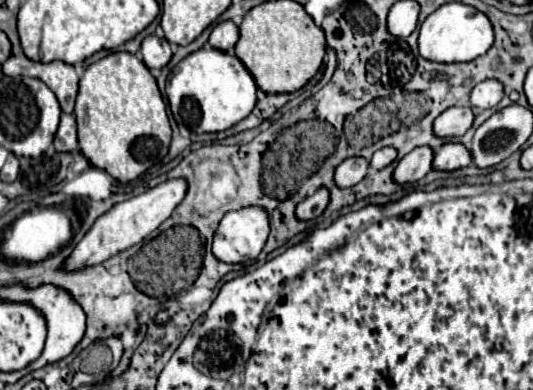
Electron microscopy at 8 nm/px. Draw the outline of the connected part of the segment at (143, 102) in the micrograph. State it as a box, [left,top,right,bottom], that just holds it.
[75,52,171,182]

